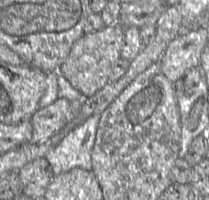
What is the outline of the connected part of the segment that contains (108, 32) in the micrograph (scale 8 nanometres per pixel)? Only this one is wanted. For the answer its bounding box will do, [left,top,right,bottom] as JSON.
[60,23,124,97]

